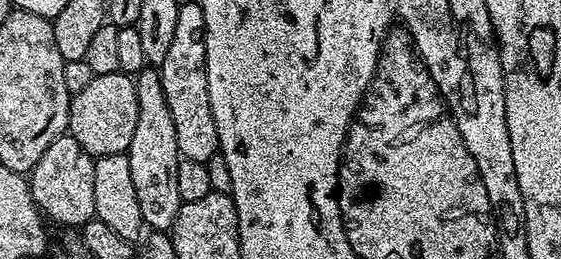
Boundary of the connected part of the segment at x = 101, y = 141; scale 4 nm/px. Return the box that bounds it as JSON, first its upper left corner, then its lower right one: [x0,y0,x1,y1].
[70,71,139,158]

